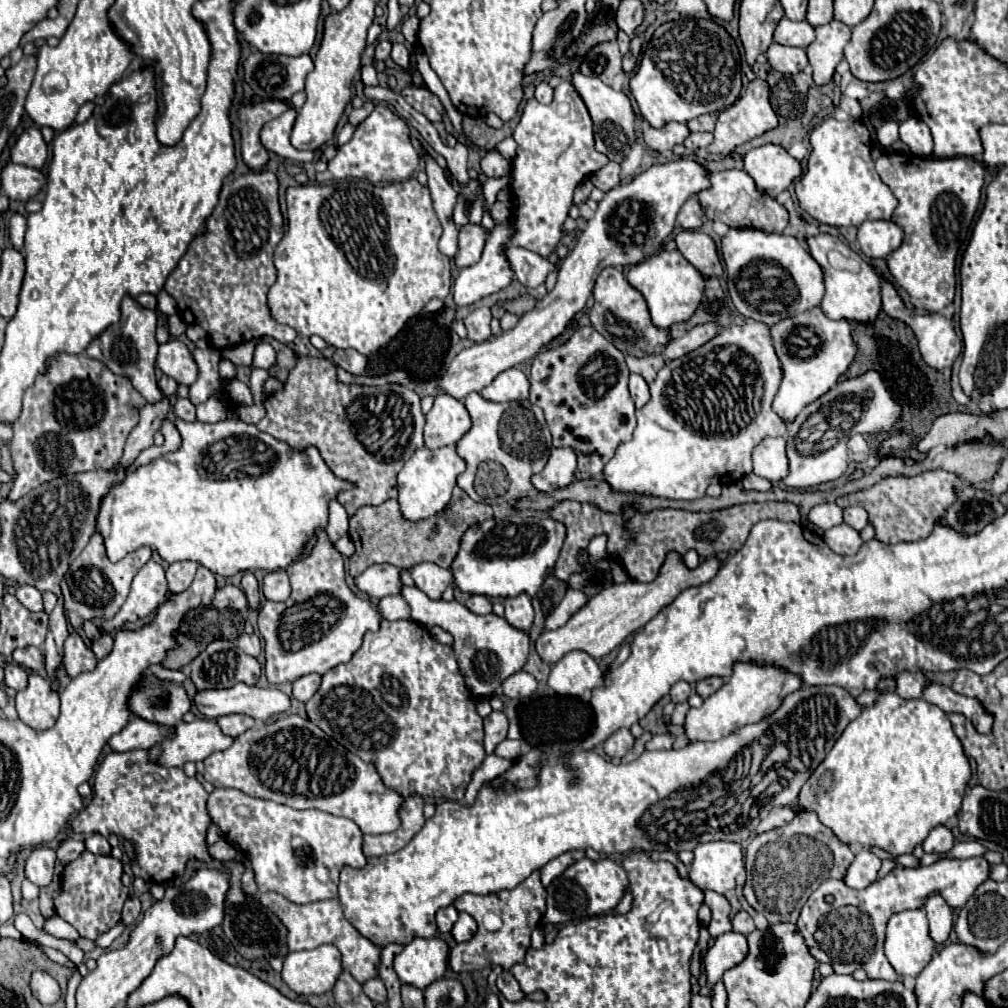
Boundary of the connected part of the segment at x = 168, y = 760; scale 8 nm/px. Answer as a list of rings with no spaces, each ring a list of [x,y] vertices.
[[[195,719],[193,723],[177,723],[175,735],[149,749],[151,759],[163,767],[183,767],[187,761],[203,761],[215,751],[223,751],[233,743],[213,719]]]

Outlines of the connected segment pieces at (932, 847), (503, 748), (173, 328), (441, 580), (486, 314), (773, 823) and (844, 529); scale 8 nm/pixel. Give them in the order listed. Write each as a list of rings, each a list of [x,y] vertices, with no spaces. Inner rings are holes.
[[[937,825],[923,841],[925,853],[947,853],[953,849],[953,845],[955,845],[955,839],[947,825]]]
[[[503,739],[497,749],[495,749],[495,755],[503,757],[503,759],[509,759],[509,761],[515,761],[521,757],[521,741],[513,741],[513,739]]]
[[[171,315],[171,317],[167,317],[167,321],[169,321],[169,333],[171,333],[173,337],[179,337],[179,335],[185,333],[185,327],[187,327],[187,325],[183,323],[181,317]]]
[[[419,563],[411,569],[417,589],[421,589],[429,599],[441,599],[443,591],[453,585],[453,573],[435,563]]]
[[[489,307],[473,309],[465,317],[465,327],[469,331],[471,341],[475,341],[475,343],[487,341],[491,337],[491,311],[489,311]]]
[[[773,807],[771,813],[759,823],[757,831],[763,833],[763,831],[771,831],[775,827],[785,827],[785,825],[789,825],[795,819],[795,815],[797,813],[791,807]]]
[[[841,523],[837,527],[831,527],[823,533],[823,541],[839,555],[853,555],[861,549],[863,539],[859,537],[857,531],[853,531],[853,527]]]

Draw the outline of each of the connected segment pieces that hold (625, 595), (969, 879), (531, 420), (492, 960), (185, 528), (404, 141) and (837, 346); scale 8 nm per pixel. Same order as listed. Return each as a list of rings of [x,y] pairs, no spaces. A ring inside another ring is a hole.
[[[669,551],[655,581],[637,583],[629,579],[623,585],[603,587],[597,595],[589,597],[589,601],[567,621],[567,625],[555,631],[543,631],[535,643],[537,653],[549,665],[557,663],[557,659],[561,659],[561,655],[567,655],[569,651],[585,651],[593,655],[593,659],[601,659],[609,655],[615,647],[619,647],[635,631],[639,631],[649,619],[653,619],[661,611],[661,607],[669,605],[683,589],[711,581],[717,569],[719,569],[717,557],[703,559],[699,567],[689,569],[685,565],[683,555],[677,555],[677,551]]]
[[[971,857],[971,859],[939,859],[937,863],[929,867],[919,869],[905,869],[897,867],[889,871],[883,879],[877,879],[863,891],[849,889],[845,883],[839,883],[839,889],[835,893],[847,893],[847,903],[833,905],[831,911],[825,913],[821,919],[815,941],[817,945],[831,957],[833,963],[843,965],[859,965],[865,969],[869,979],[883,979],[883,981],[899,981],[899,975],[893,971],[885,957],[885,927],[893,913],[905,911],[905,909],[917,909],[921,907],[921,899],[927,899],[931,893],[939,893],[945,889],[945,901],[951,907],[963,907],[967,899],[973,895],[973,891],[987,879],[989,875],[989,863],[983,857]]]
[[[469,393],[465,397],[465,407],[473,419],[473,425],[457,443],[457,453],[467,461],[467,469],[465,469],[465,473],[459,475],[457,485],[473,501],[479,501],[479,503],[497,505],[503,501],[515,501],[517,497],[525,497],[533,489],[533,483],[531,483],[533,469],[543,469],[549,459],[551,435],[549,435],[549,427],[545,423],[543,411],[539,407],[535,407],[533,403],[529,403],[527,399],[509,401],[509,403],[493,403],[493,401],[485,401],[479,393]],[[505,445],[509,445],[511,451]],[[483,461],[495,461],[495,463],[503,465],[503,469],[507,471],[509,489],[501,497],[483,499],[475,491],[475,487],[473,487],[475,475]]]
[[[533,871],[521,885],[517,885],[511,891],[499,891],[499,893],[491,893],[491,895],[465,893],[455,901],[455,909],[459,912],[469,913],[477,921],[479,929],[471,941],[457,943],[451,949],[451,955],[449,955],[451,969],[457,973],[459,971],[479,971],[479,969],[493,967],[493,965],[501,965],[503,969],[509,969],[515,963],[521,963],[521,959],[525,959],[525,951],[529,949],[531,931],[537,927],[537,923],[541,921],[541,917],[545,913],[545,889],[539,881],[539,871]],[[489,911],[497,913],[503,919],[503,927],[495,933],[489,933],[483,927],[483,915]]]
[[[173,419],[183,443],[177,451],[173,453],[165,453],[157,459],[153,459],[149,465],[139,467],[137,471],[129,473],[121,483],[115,483],[111,487],[111,491],[105,495],[105,499],[101,499],[101,507],[97,511],[97,533],[103,537],[103,545],[105,545],[105,553],[109,561],[119,561],[123,559],[127,553],[137,551],[139,547],[151,547],[153,551],[157,551],[167,563],[175,563],[175,561],[195,561],[203,567],[207,567],[209,571],[229,577],[235,575],[239,571],[247,571],[247,569],[265,569],[265,571],[277,571],[277,569],[285,569],[291,561],[297,559],[297,555],[301,553],[301,547],[307,543],[307,539],[313,535],[315,529],[325,527],[327,525],[327,503],[331,499],[335,499],[337,491],[341,489],[349,489],[351,485],[337,479],[329,467],[323,463],[319,451],[315,447],[307,449],[305,453],[293,451],[287,443],[273,439],[271,435],[259,431],[255,425],[243,423],[241,419],[225,419],[219,423],[201,423],[201,421],[193,421],[187,423],[183,419]]]
[[[377,103],[373,113],[355,129],[351,141],[337,149],[335,159],[329,161],[329,169],[325,173],[319,173],[317,181],[325,183],[333,179],[337,181],[345,177],[357,177],[357,179],[369,179],[371,183],[381,183],[381,181],[393,183],[409,179],[415,173],[417,165],[419,165],[419,153],[411,145],[405,119],[401,119],[387,105]]]
[[[819,307],[779,321],[777,325],[771,327],[771,335],[773,335],[781,365],[783,365],[783,381],[773,401],[773,409],[787,423],[791,423],[805,405],[825,395],[837,383],[837,379],[855,361],[857,347],[851,337],[851,325],[845,319],[833,321],[825,317],[825,313]],[[805,329],[809,329],[813,335],[811,333],[803,335]]]

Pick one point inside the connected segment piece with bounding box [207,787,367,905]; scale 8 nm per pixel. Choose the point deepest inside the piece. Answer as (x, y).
(290, 851)

